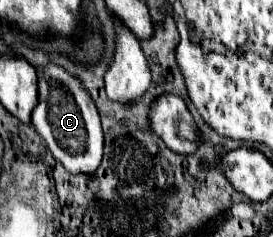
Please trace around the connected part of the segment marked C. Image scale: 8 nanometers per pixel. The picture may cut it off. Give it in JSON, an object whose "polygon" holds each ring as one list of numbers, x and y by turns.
{"polygon":[[47,64,39,76,39,102,31,126,43,138,53,158,71,174,93,174,103,158,103,130,97,106,81,80,59,64]]}

